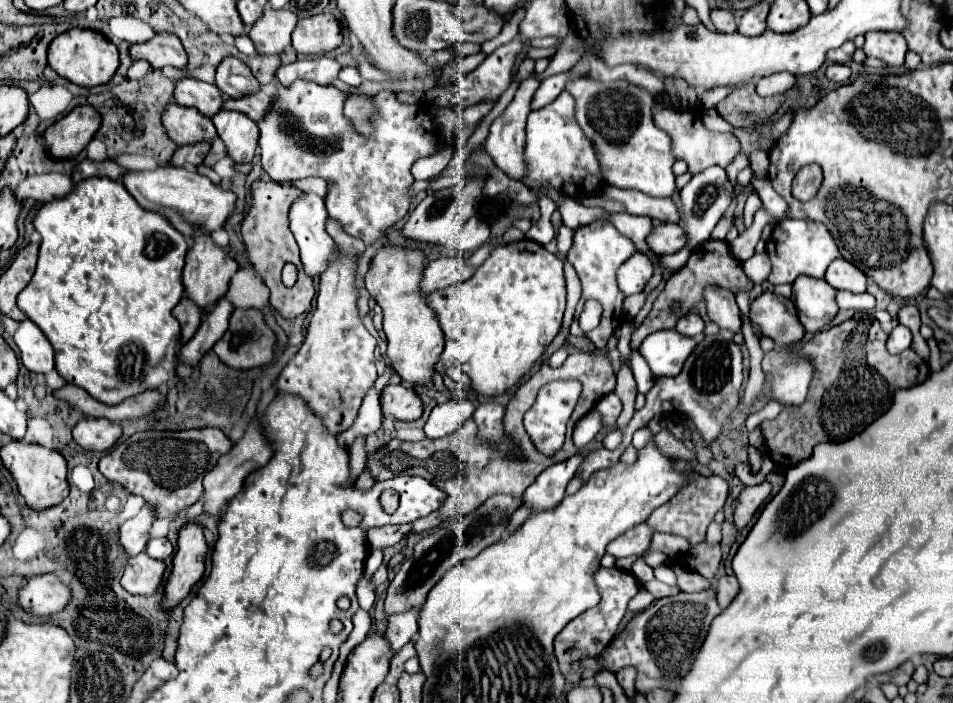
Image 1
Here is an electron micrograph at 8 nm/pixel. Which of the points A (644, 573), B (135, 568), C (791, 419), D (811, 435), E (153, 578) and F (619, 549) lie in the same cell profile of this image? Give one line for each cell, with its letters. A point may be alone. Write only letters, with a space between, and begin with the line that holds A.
A
B E
C D
F

